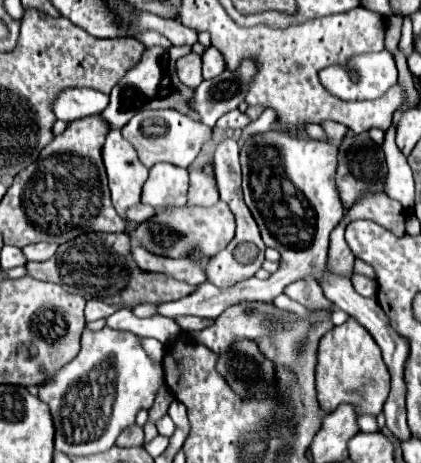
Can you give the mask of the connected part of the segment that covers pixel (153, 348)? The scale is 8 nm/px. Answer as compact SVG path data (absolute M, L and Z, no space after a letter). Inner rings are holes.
M142 338L142 346L144 346L144 350L150 354L150 358L152 358L154 362L162 362L164 352L166 352L162 342L158 342L156 338Z

